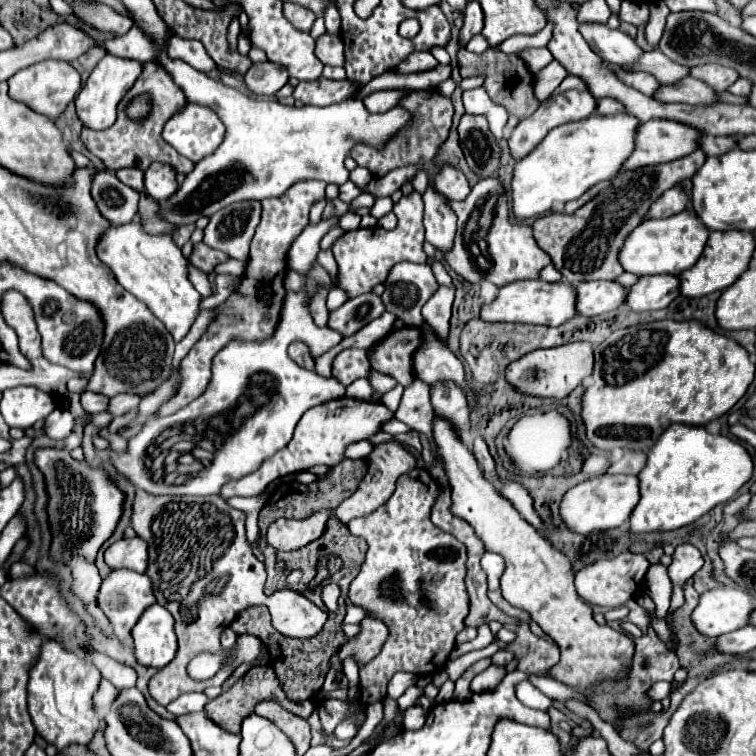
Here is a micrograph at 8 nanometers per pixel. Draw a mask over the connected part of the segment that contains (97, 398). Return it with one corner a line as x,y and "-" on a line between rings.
87,391
81,394
80,402
82,408
93,415
107,409
109,398
102,394

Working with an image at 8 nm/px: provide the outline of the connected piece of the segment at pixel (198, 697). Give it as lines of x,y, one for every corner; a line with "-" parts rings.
192,692
192,694
182,694
174,702
168,704
168,712
174,716
184,716
190,712
202,712
206,706
208,698
204,692

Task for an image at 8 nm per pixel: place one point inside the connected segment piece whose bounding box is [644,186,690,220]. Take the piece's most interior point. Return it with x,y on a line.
673,201

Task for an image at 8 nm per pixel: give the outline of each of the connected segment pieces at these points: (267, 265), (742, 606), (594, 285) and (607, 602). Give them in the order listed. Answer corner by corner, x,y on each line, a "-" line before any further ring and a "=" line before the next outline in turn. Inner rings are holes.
302,180
290,186
282,196
278,198
266,198
262,200
262,220
256,228
256,234
250,244
250,258
246,266
246,274
242,278
240,288
222,304
220,316
216,322
210,324
206,334
192,346
192,350
182,360
182,382
178,388
178,394
166,402
158,414
168,416
176,410
190,404
194,398
198,398
210,380
210,362
216,356
218,350
222,350
224,344
228,344
234,338
240,340
264,340
272,336
276,322
280,318
280,308
284,300
284,272
286,272
286,252
292,244
292,240
306,228
308,224
308,212
310,206
318,200
324,200
326,194
326,182
322,180
-
268,286
276,286
270,290
=
714,588
700,596
690,618
696,632
706,638
718,638
720,634
746,626
752,610
754,604
750,594
742,588
=
588,280
576,288
576,312
580,316
598,316
624,304
626,288
610,280
=
622,552
612,560
598,560
590,568
582,568
582,572
576,574
576,590
580,598
586,600
588,604
618,608
618,606
624,606
628,600
632,600
634,594
642,588
642,580
646,578
648,568
650,568
650,562
646,560
644,554

